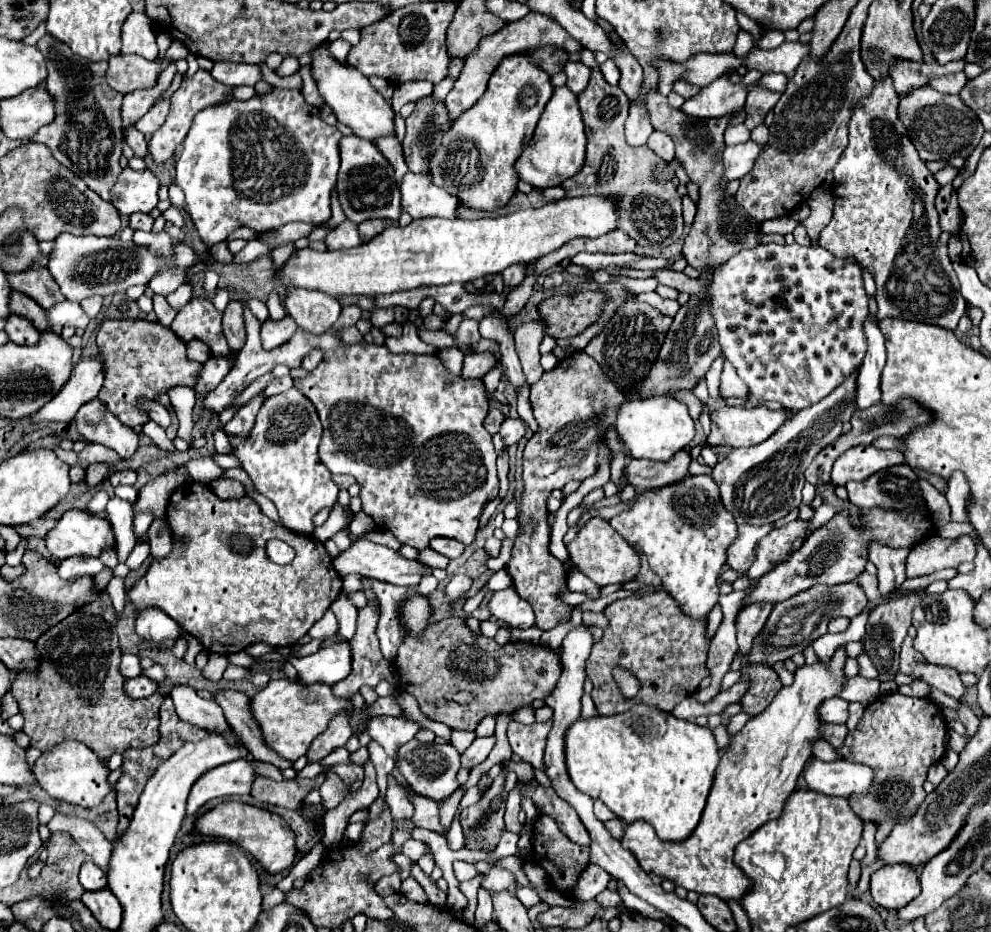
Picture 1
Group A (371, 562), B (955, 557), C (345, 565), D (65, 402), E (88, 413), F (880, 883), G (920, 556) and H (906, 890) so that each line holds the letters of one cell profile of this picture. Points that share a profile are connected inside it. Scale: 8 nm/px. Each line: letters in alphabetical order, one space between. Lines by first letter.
A C
B G
D
E
F H

